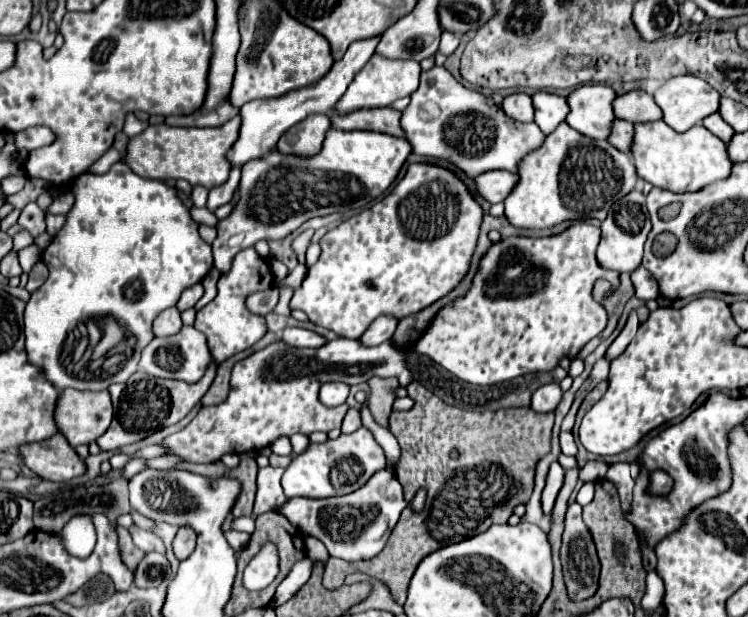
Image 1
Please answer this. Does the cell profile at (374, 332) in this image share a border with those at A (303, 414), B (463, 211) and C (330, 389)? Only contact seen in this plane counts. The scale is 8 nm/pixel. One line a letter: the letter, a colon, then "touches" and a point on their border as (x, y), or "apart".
A: touches (372, 345)
B: touches (376, 318)
C: apart

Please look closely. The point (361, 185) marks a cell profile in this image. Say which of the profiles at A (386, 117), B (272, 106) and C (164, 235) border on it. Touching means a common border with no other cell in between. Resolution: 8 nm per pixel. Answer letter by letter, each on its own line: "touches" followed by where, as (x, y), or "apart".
A: touches (368, 129)
B: touches (251, 160)
C: touches (212, 254)

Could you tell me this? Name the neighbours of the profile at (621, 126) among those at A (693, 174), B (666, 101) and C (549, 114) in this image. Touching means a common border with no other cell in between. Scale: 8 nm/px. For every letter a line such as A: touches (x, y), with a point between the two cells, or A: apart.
A: touches (631, 138)
B: apart
C: apart

